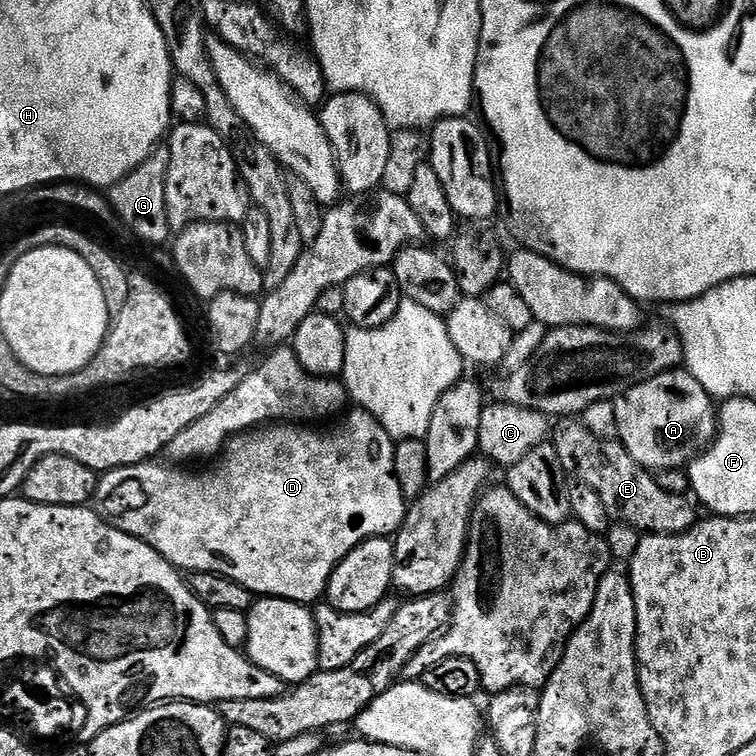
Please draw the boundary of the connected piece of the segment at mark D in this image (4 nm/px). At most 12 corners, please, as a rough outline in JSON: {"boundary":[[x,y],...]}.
{"boundary":[[369,412],[272,422],[94,507],[185,573],[315,605],[409,509]]}

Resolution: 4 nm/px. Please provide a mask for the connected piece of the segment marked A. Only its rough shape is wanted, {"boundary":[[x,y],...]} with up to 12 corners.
{"boundary":[[687,370],[615,397],[618,440],[653,473],[716,438],[718,408]]}

